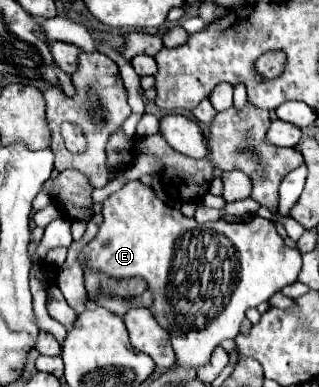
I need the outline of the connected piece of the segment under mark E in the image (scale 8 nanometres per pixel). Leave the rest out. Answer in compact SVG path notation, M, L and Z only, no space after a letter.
M127 180L121 190L103 202L103 222L97 236L79 250L81 268L99 270L111 278L143 278L153 292L151 312L161 328L171 336L177 366L201 368L211 360L213 350L239 334L241 320L249 308L267 302L281 288L297 282L303 268L303 254L297 248L285 246L275 230L275 222L259 216L225 218L219 222L199 224L195 218L183 216L179 210L165 204L151 186L141 180Z

